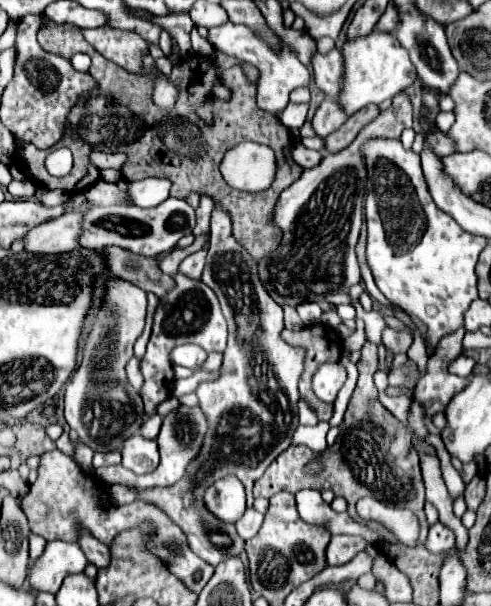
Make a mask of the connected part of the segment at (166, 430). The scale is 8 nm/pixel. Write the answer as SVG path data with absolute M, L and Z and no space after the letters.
M180 405L178 409L170 411L166 417L164 417L164 423L162 423L162 429L160 429L160 435L156 437L156 443L158 443L158 449L160 449L160 465L148 473L148 475L140 475L136 477L134 473L128 473L122 465L110 465L110 467L102 467L102 469L96 469L96 475L108 483L108 485L128 485L128 487L136 487L136 489L152 489L152 487L170 487L174 483L178 483L184 473L186 473L186 467L198 457L200 449L202 449L202 443L204 443L204 435L208 431L208 419L204 417L204 411L196 405L196 407L186 407L186 405Z

